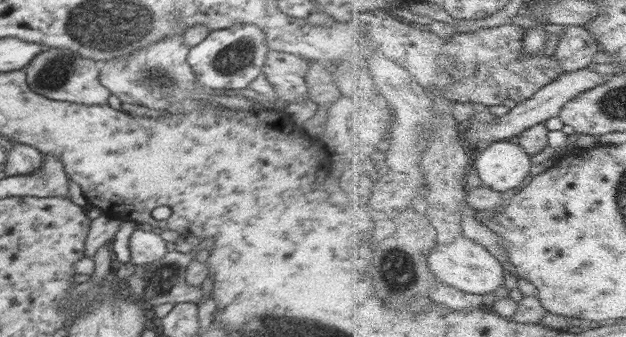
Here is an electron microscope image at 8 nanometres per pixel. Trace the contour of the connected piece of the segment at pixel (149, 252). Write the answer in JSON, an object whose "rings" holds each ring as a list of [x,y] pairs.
{"rings":[[[138,227],[129,236],[130,262],[137,265],[149,265],[165,257],[167,241],[157,232],[143,231]]]}

